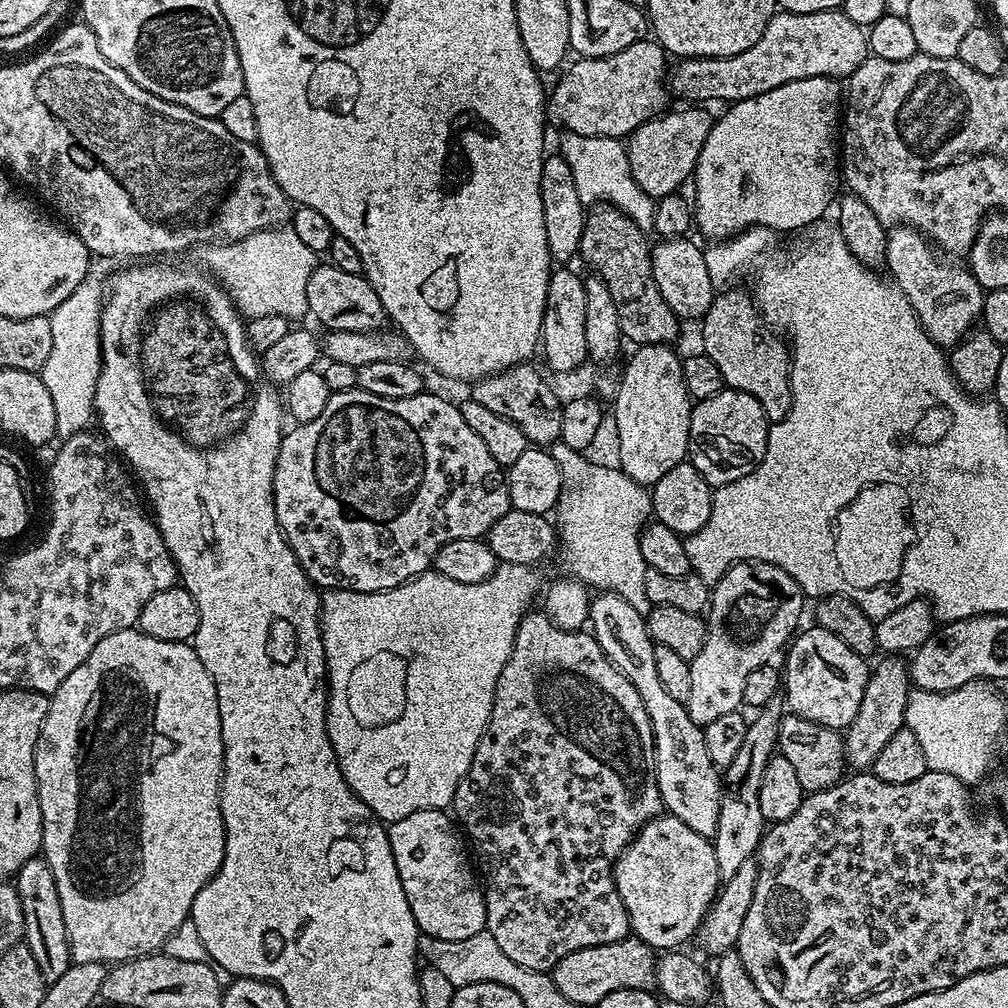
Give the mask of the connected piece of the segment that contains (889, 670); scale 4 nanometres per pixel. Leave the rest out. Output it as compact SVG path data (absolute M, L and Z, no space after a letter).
M884 658L880 665L873 667L868 674L866 682L866 694L862 694L862 706L858 706L858 714L854 714L854 722L850 722L844 737L844 758L847 767L852 770L871 769L874 758L878 758L878 753L898 734L898 730L905 727L904 719L906 718L906 702L910 691L910 668L907 663L904 664L900 658Z

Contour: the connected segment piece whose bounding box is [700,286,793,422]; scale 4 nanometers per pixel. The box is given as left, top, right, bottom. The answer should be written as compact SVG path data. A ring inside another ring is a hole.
M732 286L721 292L724 292L721 296L720 293L713 295L710 310L706 310L702 321L703 355L718 366L727 387L755 398L769 422L788 419L788 411L793 404L792 366L785 341L762 326L756 301L747 291L739 292L736 286Z

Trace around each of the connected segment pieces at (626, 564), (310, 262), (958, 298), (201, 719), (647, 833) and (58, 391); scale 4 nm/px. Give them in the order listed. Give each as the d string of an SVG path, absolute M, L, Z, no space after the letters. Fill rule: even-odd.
M555 443L550 448L554 462L558 462L564 479L560 503L554 509L554 523L558 533L558 556L564 559L563 571L588 585L589 589L613 592L630 602L634 610L647 613L650 605L644 585L644 559L640 549L640 532L652 516L652 494L645 485L634 482L619 467L591 464L585 453L570 450L570 446Z
M290 226L263 228L241 240L217 242L207 249L203 263L222 285L244 318L278 314L289 322L309 315L306 282L318 263L317 253L298 239Z
M896 226L888 232L884 261L891 283L908 299L918 322L935 344L957 344L973 331L972 323L977 323L984 311L986 290L963 263L949 258L927 236L907 226Z
M139 627L123 628L114 634L106 634L90 654L86 654L86 662L58 686L58 690L51 693L48 702L48 713L42 722L42 730L38 732L38 742L34 750L34 778L36 779L36 789L38 790L38 802L42 810L42 838L44 846L42 858L50 866L54 874L54 882L58 886L58 902L62 902L62 922L66 922L66 934L68 935L68 945L72 955L72 963L82 964L84 962L98 962L105 966L115 965L117 962L125 960L135 960L137 956L151 956L160 948L180 927L185 927L186 921L192 915L194 898L198 898L198 890L202 890L212 881L212 876L219 870L220 863L224 857L224 847L226 846L226 834L224 833L224 823L222 822L222 810L220 809L220 780L224 776L224 747L222 746L222 718L218 714L218 694L206 666L202 666L202 658L198 658L195 647L188 642L166 642L162 638L150 638L150 634L141 632Z
M661 814L640 827L640 833L628 844L628 849L616 859L616 889L626 906L631 931L653 950L676 950L695 937L704 915L720 891L718 858L712 841L702 834L694 834L686 822Z
M97 259L89 267L86 278L50 314L50 334L54 334L54 346L50 346L50 358L39 370L50 398L54 398L56 435L67 438L85 431L89 427L88 415L93 415L94 390L100 373L100 309L106 292L106 277L109 261Z

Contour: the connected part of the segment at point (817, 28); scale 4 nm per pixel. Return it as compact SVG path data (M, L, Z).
M780 10L770 18L766 30L762 30L762 38L758 38L750 50L742 50L742 54L681 59L677 63L680 65L671 69L670 88L684 102L735 102L766 94L766 90L802 78L847 78L869 55L865 29L850 22L842 10L810 14Z

